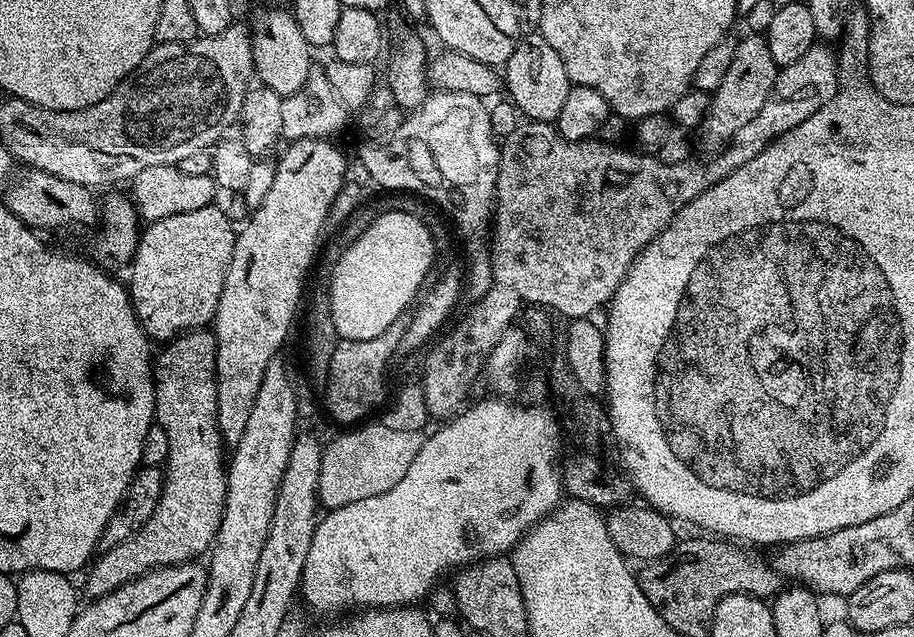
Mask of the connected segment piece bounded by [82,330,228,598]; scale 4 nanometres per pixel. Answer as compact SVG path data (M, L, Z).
M185 330L176 337L175 340L169 340L163 345L161 352L157 351L154 356L154 379L156 382L156 418L155 423L166 430L166 442L169 443L168 459L162 465L164 474L164 485L158 498L158 506L154 506L154 514L136 532L130 534L122 542L118 542L112 548L105 548L91 561L87 569L88 577L82 584L82 592L88 595L88 598L105 596L114 590L118 590L123 584L129 584L132 580L137 580L139 576L144 576L148 572L153 572L156 568L170 568L177 564L186 564L203 557L209 551L218 534L218 526L222 522L222 510L226 506L226 486L228 485L228 469L226 467L226 445L220 438L218 430L218 386L216 385L216 334L212 330Z

